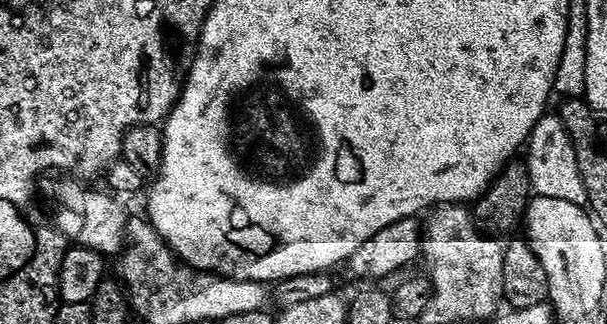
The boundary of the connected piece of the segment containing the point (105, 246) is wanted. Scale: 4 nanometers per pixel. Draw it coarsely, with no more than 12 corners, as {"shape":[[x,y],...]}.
{"shape":[[81,180],[50,187],[67,242],[117,254],[128,237],[121,200]]}

